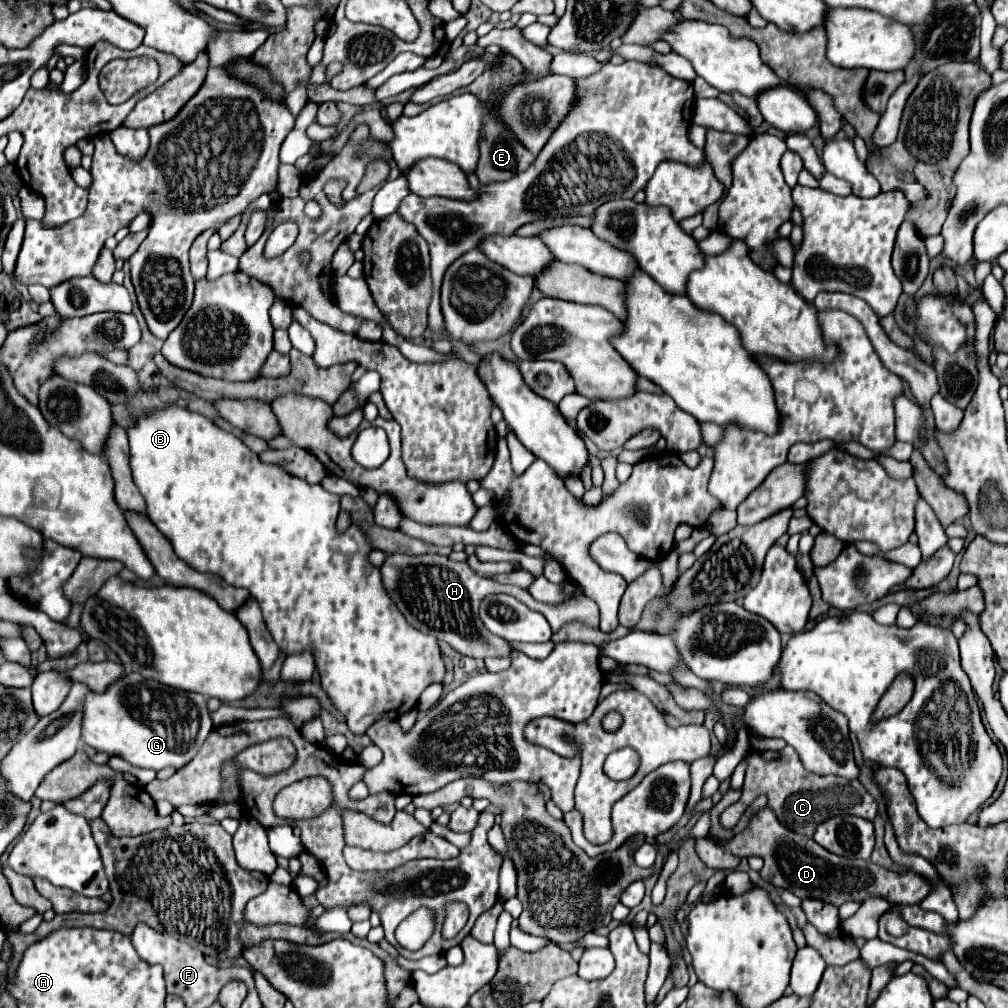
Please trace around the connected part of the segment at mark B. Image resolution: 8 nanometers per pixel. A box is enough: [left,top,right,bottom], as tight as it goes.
[127,406,445,734]

